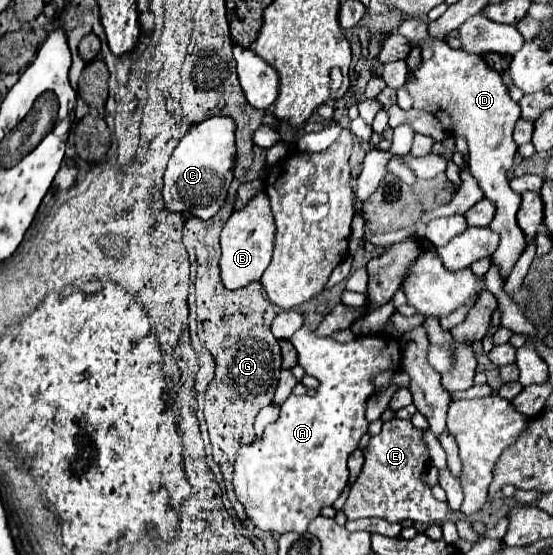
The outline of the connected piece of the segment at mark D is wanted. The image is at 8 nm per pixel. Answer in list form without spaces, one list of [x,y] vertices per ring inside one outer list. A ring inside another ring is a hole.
[[[406,19],[398,31],[412,43],[426,45],[432,49],[432,59],[422,61],[414,71],[408,73],[404,89],[414,99],[414,109],[432,113],[448,133],[460,135],[468,141],[468,167],[472,177],[478,181],[486,199],[496,203],[496,215],[490,229],[500,235],[500,245],[492,255],[492,263],[500,269],[500,277],[508,279],[520,255],[526,249],[526,237],[516,223],[516,211],[520,207],[520,195],[510,189],[506,169],[512,167],[518,145],[512,139],[514,125],[520,119],[520,105],[510,97],[506,83],[500,73],[490,69],[478,55],[462,49],[452,49],[446,41],[434,39],[428,33],[428,25],[420,19]]]

